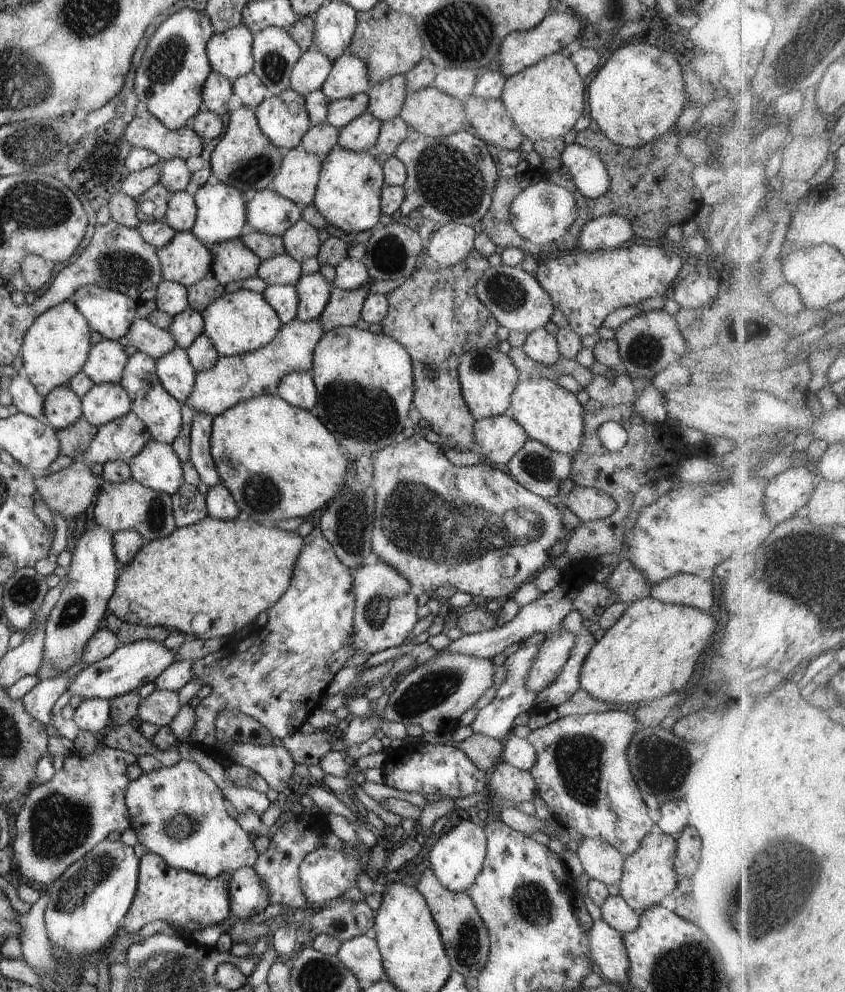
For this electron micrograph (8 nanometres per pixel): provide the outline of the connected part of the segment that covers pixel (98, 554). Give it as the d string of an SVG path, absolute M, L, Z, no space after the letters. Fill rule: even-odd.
M97 523L95 526L92 524L88 531L80 529L72 545L71 567L67 570L66 586L44 625L42 664L52 665L62 674L75 671L86 643L103 627L106 616L104 612L108 610L107 602L116 590L119 567L130 564L144 543L142 535L134 530L112 534Z

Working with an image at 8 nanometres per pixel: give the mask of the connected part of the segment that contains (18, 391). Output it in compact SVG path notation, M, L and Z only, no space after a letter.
M22 373L11 378L9 386L14 406L28 416L44 420L44 397Z

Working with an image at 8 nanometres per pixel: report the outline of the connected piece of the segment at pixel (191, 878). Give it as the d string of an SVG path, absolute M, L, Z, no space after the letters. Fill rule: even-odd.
M149 852L139 859L136 894L122 924L126 932L136 935L142 927L155 920L174 924L196 922L203 928L221 924L232 915L229 907L231 874L228 871L208 878L194 871L168 866L163 858L154 853Z

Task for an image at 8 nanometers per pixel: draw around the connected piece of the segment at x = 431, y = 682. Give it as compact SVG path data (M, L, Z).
M446 651L421 665L410 669L396 684L396 689L390 692L389 701L381 715L370 713L366 718L349 717L349 726L342 738L347 746L363 743L378 730L383 721L402 723L404 726L416 724L423 732L436 732L446 722L454 722L478 702L479 698L490 686L494 685L493 659L485 659L464 653Z

